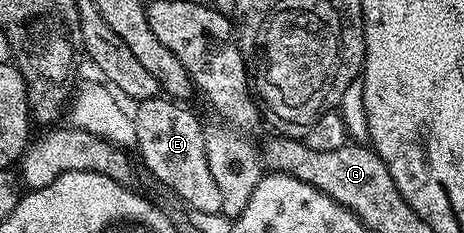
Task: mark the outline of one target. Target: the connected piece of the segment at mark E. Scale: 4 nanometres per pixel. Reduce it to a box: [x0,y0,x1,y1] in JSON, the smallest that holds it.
[132,95,223,213]

